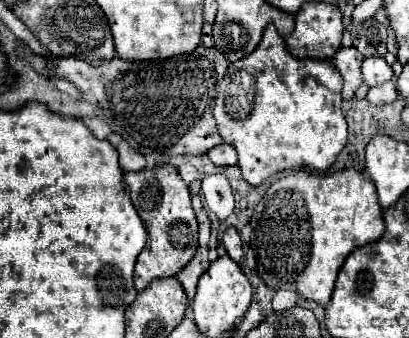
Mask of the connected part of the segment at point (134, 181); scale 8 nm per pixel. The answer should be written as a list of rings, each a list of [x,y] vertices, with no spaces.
[[[155,166],[139,172],[127,172],[125,184],[131,194],[131,202],[141,216],[147,230],[147,244],[141,250],[135,264],[135,288],[143,292],[145,286],[155,278],[175,276],[197,250],[197,218],[191,208],[189,186],[181,180],[175,166]]]

